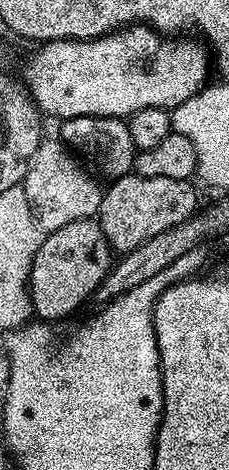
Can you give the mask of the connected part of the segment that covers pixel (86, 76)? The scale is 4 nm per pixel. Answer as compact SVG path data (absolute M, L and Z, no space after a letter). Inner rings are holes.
M135 24L94 40L48 40L35 47L38 49L26 68L24 83L39 112L47 117L59 116L62 122L81 116L128 118L148 106L171 110L205 88L210 68L212 72L212 56L207 45L190 39L194 38L163 38L145 24Z

